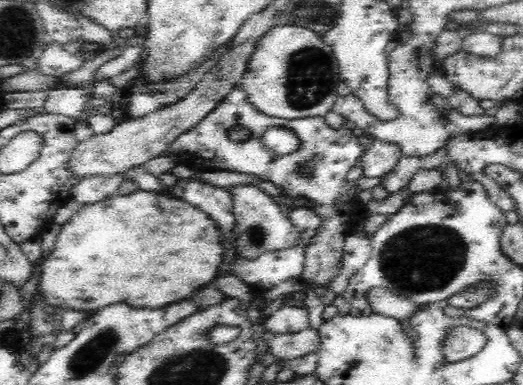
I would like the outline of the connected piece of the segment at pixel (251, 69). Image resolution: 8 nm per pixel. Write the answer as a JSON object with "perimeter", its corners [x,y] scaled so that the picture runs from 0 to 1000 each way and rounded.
{"perimeter":[[[554,62],[520,70],[501,91],[489,138],[474,158],[474,184],[457,226],[472,242],[472,255],[493,291],[516,304],[535,304],[539,312],[558,312],[623,299],[646,252],[642,226],[650,205],[648,164],[637,127],[597,75]]]}

